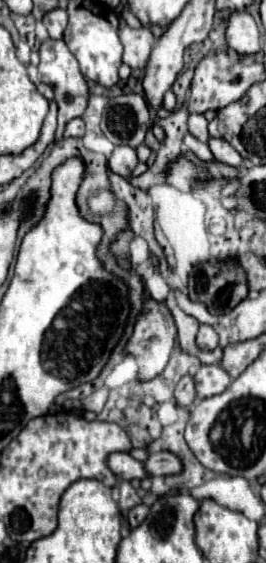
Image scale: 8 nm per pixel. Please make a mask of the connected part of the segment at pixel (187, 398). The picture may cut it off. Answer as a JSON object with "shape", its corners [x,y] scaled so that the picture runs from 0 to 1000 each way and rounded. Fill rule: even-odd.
{"shape":[[[695,664],[665,689],[658,689],[658,707],[665,707],[665,718],[688,721],[688,725],[711,725],[726,718],[726,710],[741,707],[733,700],[733,679],[726,679],[726,668],[718,664]]]}

